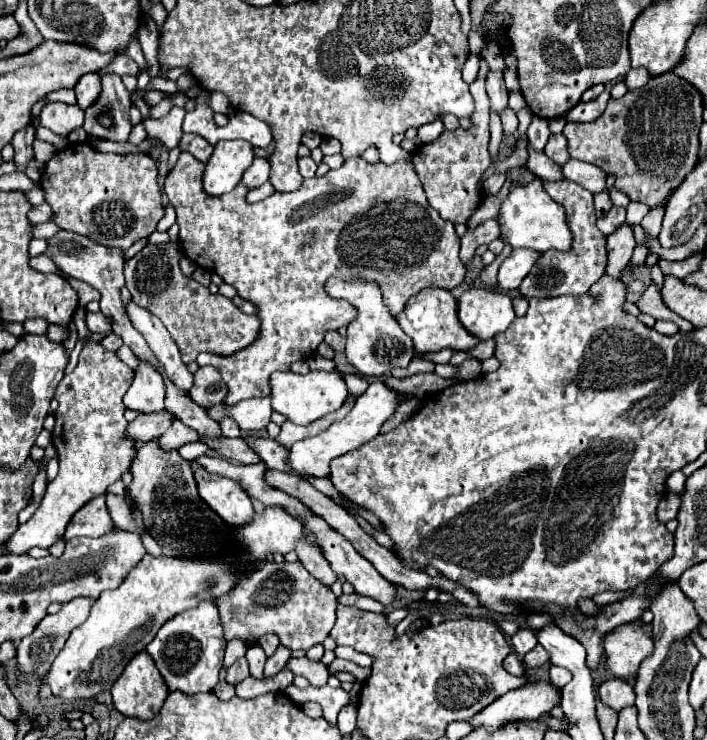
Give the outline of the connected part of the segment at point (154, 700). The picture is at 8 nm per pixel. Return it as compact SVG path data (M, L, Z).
M137 654L111 688L113 706L129 718L155 718L169 690L155 670L155 662L147 654Z

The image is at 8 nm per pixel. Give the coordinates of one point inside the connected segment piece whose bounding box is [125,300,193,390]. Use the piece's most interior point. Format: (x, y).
(150, 326)

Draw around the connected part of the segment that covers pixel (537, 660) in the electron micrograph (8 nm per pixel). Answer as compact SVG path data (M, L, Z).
M535 646L531 652L527 652L525 656L523 656L523 662L525 662L525 666L529 666L529 668L539 668L539 666L543 666L545 662L549 662L549 652L543 648L543 646Z

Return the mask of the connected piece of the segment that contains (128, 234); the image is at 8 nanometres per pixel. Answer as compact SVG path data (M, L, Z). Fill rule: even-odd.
M73 144L57 152L59 162L51 158L41 176L41 188L47 204L53 208L53 222L65 224L63 230L83 234L103 246L127 250L141 238L147 238L163 218L161 190L157 186L157 168L147 154L103 154L91 144Z

